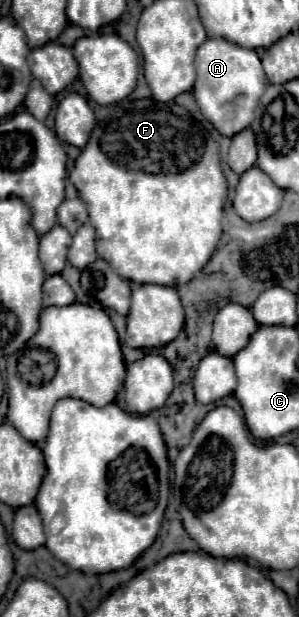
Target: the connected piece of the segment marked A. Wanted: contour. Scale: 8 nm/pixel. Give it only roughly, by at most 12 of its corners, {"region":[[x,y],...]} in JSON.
{"region":[[199,46],[193,96],[223,136],[253,122],[267,78],[257,52]]}

